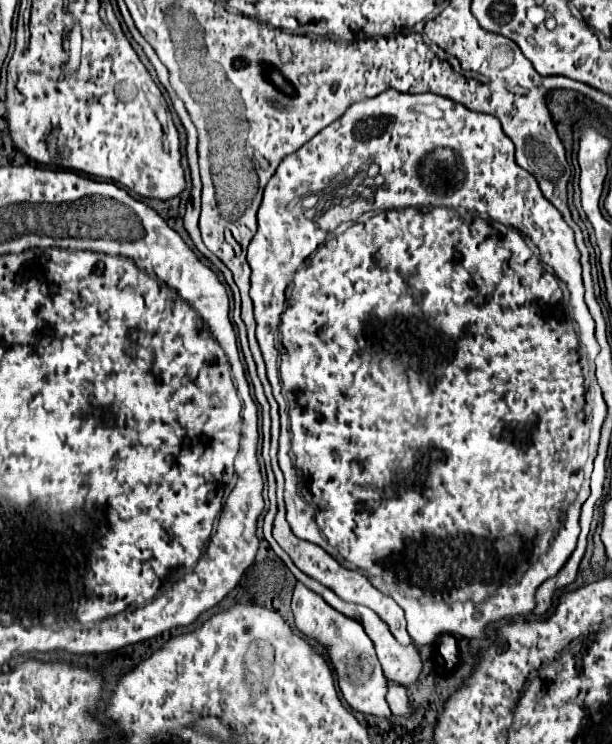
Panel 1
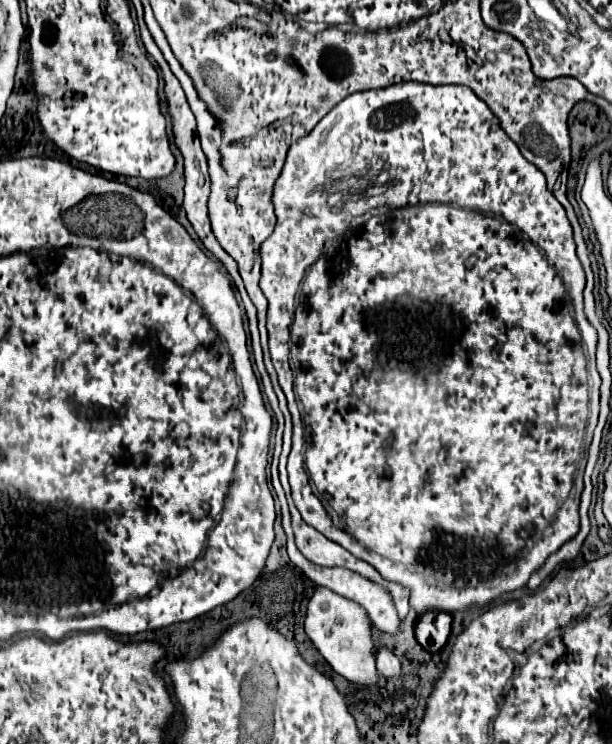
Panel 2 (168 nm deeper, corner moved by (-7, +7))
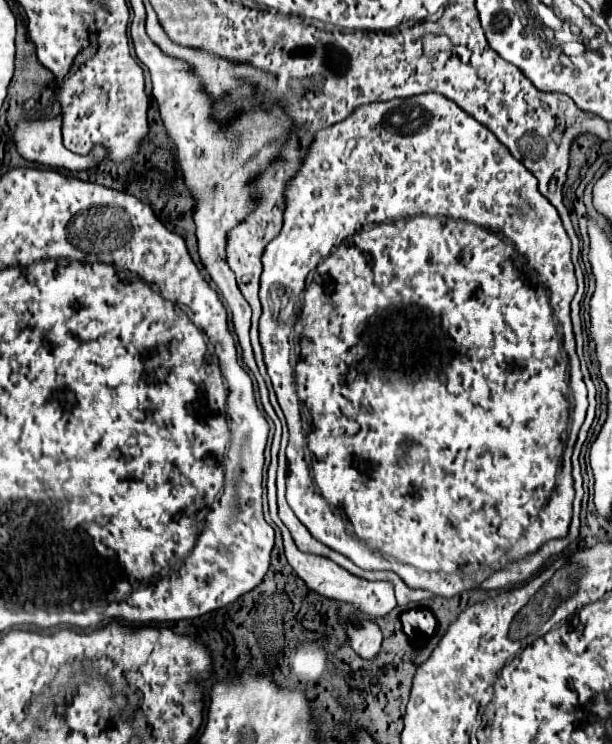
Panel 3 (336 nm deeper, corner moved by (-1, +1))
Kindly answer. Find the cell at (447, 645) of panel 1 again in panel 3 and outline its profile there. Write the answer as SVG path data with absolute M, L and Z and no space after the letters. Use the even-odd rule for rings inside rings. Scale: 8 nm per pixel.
M426 608L406 610L404 614L400 614L400 622L402 622L402 630L408 634L410 642L416 642L416 644L428 642L438 626L436 618Z

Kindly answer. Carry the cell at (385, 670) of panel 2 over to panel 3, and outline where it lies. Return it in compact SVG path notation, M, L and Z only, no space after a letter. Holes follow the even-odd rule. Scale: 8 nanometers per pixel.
M360 620L360 626L352 626L346 622L346 634L348 634L348 644L360 654L362 658L374 658L380 652L382 644L382 632L376 622L372 620Z

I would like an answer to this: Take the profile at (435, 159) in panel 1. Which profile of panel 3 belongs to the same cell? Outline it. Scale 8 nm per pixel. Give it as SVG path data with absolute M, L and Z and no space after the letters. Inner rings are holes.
M420 94L414 98L398 98L398 100L388 100L388 102L374 102L374 104L366 104L360 106L358 110L354 110L354 114L350 118L346 118L344 122L338 122L334 126L328 126L324 130L320 130L314 138L314 144L310 146L310 152L300 168L300 172L288 182L286 188L286 212L284 212L284 226L282 232L266 246L266 252L262 256L262 264L264 264L264 272L260 278L259 299L262 302L262 318L260 318L260 344L264 350L264 362L266 362L266 370L270 376L274 392L276 392L277 400L280 402L280 408L286 416L288 430L290 430L290 442L286 448L286 456L288 456L288 490L286 490L286 498L290 508L294 510L296 518L310 530L310 534L324 542L326 546L342 552L344 556L348 556L356 566L364 568L364 570L394 570L396 574L400 574L400 578L410 586L410 588L422 588L422 590L430 590L436 596L444 596L444 598L452 598L456 594L460 594L462 590L470 590L480 586L480 582L484 582L488 576L484 574L482 568L492 566L494 562L498 562L508 550L508 560L522 560L526 554L532 554L532 550L538 550L544 542L552 540L552 538L562 538L568 532L570 526L570 518L572 518L572 500L574 500L574 480L572 480L572 466L570 466L570 458L564 456L564 444L566 444L566 430L568 436L576 436L584 418L586 418L586 408L588 408L588 398L586 398L586 384L582 380L582 372L580 372L580 360L576 352L576 342L573 333L573 327L570 317L570 303L576 294L576 276L574 276L574 264L570 260L570 238L562 226L562 220L558 216L558 212L554 210L554 206L550 206L550 202L538 192L538 180L530 174L530 170L526 170L512 154L510 150L478 120L474 120L470 114L466 114L456 102L448 100L442 94ZM498 228L498 234L496 234ZM316 270L316 276L312 278L312 282L306 286L306 278L308 274ZM306 288L304 300L302 300L302 292ZM272 292L290 292L294 296L294 300L302 300L302 310L298 314L296 326L294 326L294 334L292 334L292 326L288 326L286 322L280 322L274 318L272 312L272 302L270 296ZM400 304L402 304L402 342L400 342ZM368 320L370 320L370 328L368 328ZM430 320L432 320L432 354L430 354ZM290 336L292 336L292 344L294 344L294 358L296 358L296 366L292 368L290 364ZM430 364L432 364L432 374L424 374L430 372ZM422 372L422 374L420 374ZM294 374L296 374L296 382L294 382ZM568 386L570 388L568 388ZM568 390L570 390L570 400L568 400ZM302 398L302 400L300 400ZM570 422L570 424L568 424ZM306 450L312 452L312 462L306 460ZM562 458L562 462L560 462ZM556 462L560 464L558 474L556 474ZM556 484L556 486L554 486ZM550 498L550 500L548 500ZM544 506L544 508L542 508ZM490 510L490 512L488 512ZM542 510L542 512L540 512ZM540 512L540 514L538 514ZM536 518L536 522L534 522ZM346 524L352 524L354 530L348 530ZM532 524L532 526L530 526ZM530 526L530 528L528 528ZM528 528L528 530L526 530ZM526 530L526 532L524 532ZM524 532L524 534L522 534ZM522 536L522 538L520 538ZM520 538L520 540L518 540ZM516 542L516 544L514 544ZM512 546L512 548L510 548ZM386 554L386 556L382 556ZM406 562L406 564L404 564ZM418 566L418 568L416 568ZM458 568L466 568L464 574L472 574L474 576L464 576L464 574L456 574ZM480 570L480 572L478 572Z

